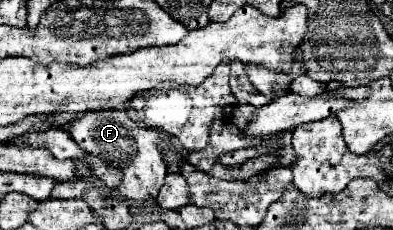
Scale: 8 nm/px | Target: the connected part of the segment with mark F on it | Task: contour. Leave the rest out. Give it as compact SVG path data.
M88 111L68 127L70 137L88 153L100 157L110 167L124 171L124 179L118 187L118 193L124 199L140 201L140 203L154 203L158 197L160 187L164 185L166 165L158 151L160 133L156 129L138 127L126 111Z

